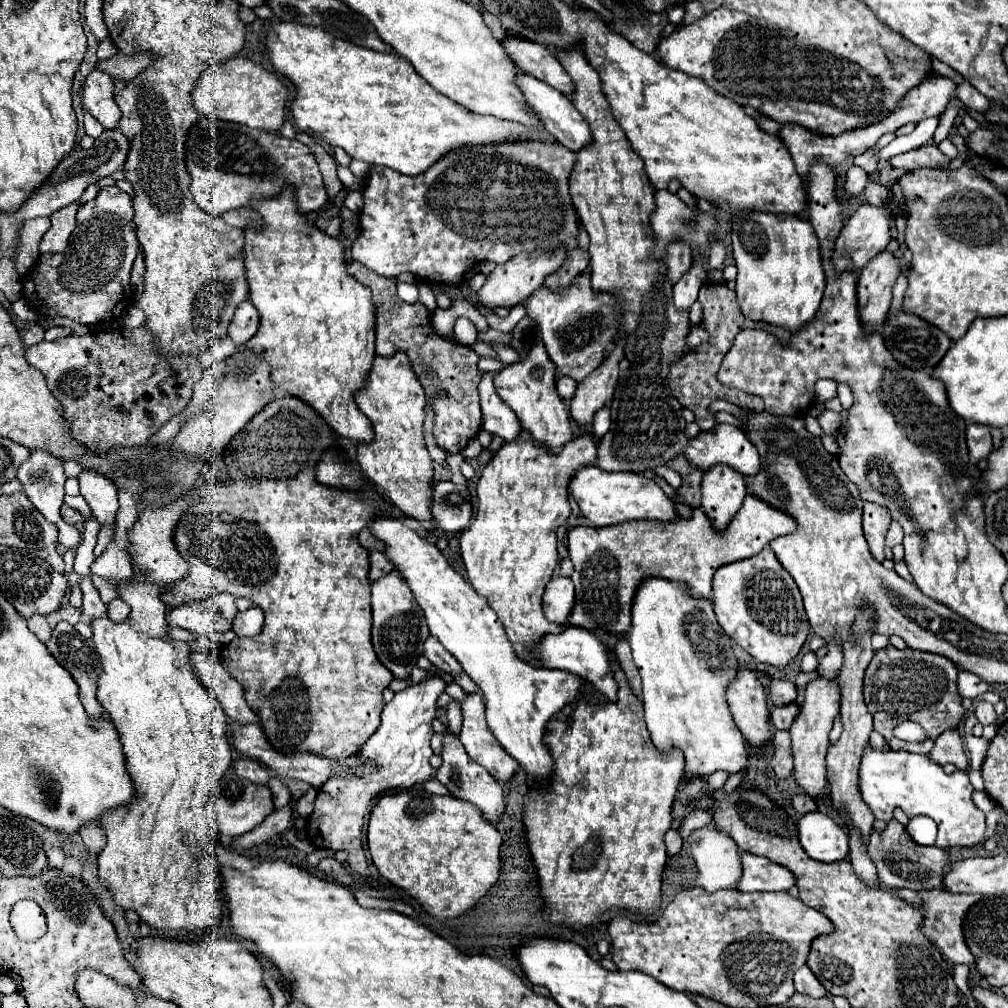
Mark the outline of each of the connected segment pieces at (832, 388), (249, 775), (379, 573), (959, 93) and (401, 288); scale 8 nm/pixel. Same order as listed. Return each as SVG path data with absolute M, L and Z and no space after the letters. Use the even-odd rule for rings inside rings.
M820 379L814 387L814 393L816 393L816 401L828 401L828 399L836 397L836 381Z
M240 759L240 761L234 763L234 769L236 769L236 775L238 775L240 779L248 779L248 781L252 781L254 785L264 785L264 787L268 787L270 773L268 773L268 769L264 769L264 765L260 765L258 761Z
M370 551L368 555L370 555L370 573L368 573L370 581L376 581L376 579L388 575L394 569L394 565L384 557L382 551Z
M962 81L962 83L956 85L956 97L958 97L966 107L970 107L970 109L974 109L974 111L980 111L980 113L988 111L990 101L984 99L982 93L978 93L968 81Z
M400 283L398 285L398 297L402 301L414 303L414 301L418 301L418 287L416 285L410 285L410 283Z

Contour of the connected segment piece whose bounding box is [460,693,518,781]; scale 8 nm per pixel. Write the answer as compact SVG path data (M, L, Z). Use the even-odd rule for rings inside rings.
M472 693L466 697L466 701L460 703L460 707L462 707L462 715L464 715L460 741L466 749L466 753L476 763L486 767L486 771L496 781L510 781L518 771L518 761L514 757L508 757L504 747L490 733L490 727L484 717L482 697Z

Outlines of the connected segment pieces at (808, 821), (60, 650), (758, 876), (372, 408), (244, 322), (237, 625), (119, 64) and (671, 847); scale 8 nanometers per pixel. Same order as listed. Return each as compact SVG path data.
M820 811L798 821L798 839L804 851L822 863L842 861L848 855L848 833Z
M58 623L56 629L52 631L52 637L50 641L46 641L46 647L48 651L52 653L52 657L72 675L72 679L78 683L80 687L80 701L88 713L88 717L100 717L104 711L100 707L100 703L96 701L96 681L98 677L102 675L102 665L100 665L100 657L94 649L94 643L92 639L84 639L72 625L68 623Z
M740 853L740 857L744 865L740 891L788 891L796 885L796 875L786 867L752 853Z
M396 353L396 357L376 357L374 367L368 375L366 389L356 393L360 411L374 425L374 441L358 445L356 461L362 473L388 497L400 513L416 519L422 529L434 529L432 525L432 487L434 487L434 465L426 449L424 439L424 405L426 395L422 385L416 381L408 357Z
M244 301L236 309L236 313L234 313L234 317L232 317L230 325L228 325L228 337L236 345L242 345L258 331L258 325L260 325L260 317L258 317L256 307L250 301Z
M250 607L234 617L232 631L238 637L254 637L262 631L262 621L264 621L264 613L256 607Z
M116 53L114 57L106 61L98 61L96 67L104 73L108 73L114 81L130 81L136 71L142 71L150 65L152 55L150 53L140 53L132 57L124 57L122 53Z
M672 828L669 829L664 837L664 840L668 855L676 855L678 851L681 851L682 839L680 839L680 835L678 835L678 830Z

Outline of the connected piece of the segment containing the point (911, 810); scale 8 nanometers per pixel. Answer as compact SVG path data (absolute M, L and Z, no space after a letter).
M866 745L864 755L860 759L858 777L860 777L862 801L872 809L876 819L882 819L886 823L892 821L896 807L900 807L908 815L908 819L918 815L932 817L938 825L936 847L942 849L974 845L984 837L986 817L972 803L974 787L970 785L968 775L958 769L952 775L948 775L944 773L942 765L934 763L928 755L916 755L902 749L880 751Z

